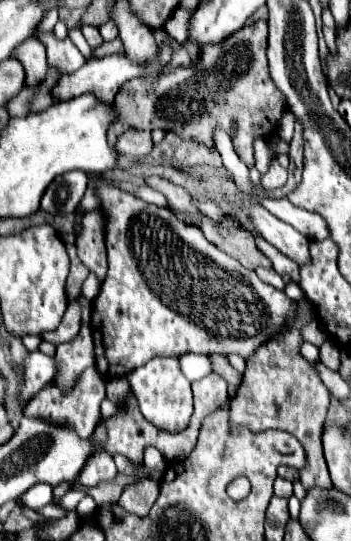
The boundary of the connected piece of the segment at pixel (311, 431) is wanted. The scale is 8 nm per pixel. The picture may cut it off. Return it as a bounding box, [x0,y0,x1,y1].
[231,299,331,489]

